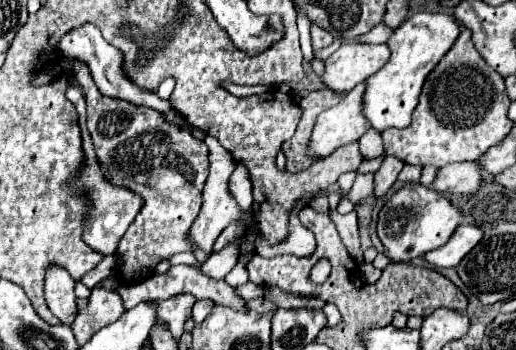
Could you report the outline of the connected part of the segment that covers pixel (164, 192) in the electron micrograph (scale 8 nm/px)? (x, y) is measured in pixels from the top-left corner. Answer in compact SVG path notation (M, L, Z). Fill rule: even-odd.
M74 62L74 74L86 90L88 132L92 136L98 164L104 170L104 178L114 186L132 190L144 200L138 216L118 244L116 276L122 282L142 282L154 274L156 264L162 258L170 258L176 250L190 250L200 262L206 262L210 254L192 248L190 242L186 242L188 232L198 218L202 188L208 178L206 144L196 140L190 132L166 122L156 110L102 96L84 62Z

